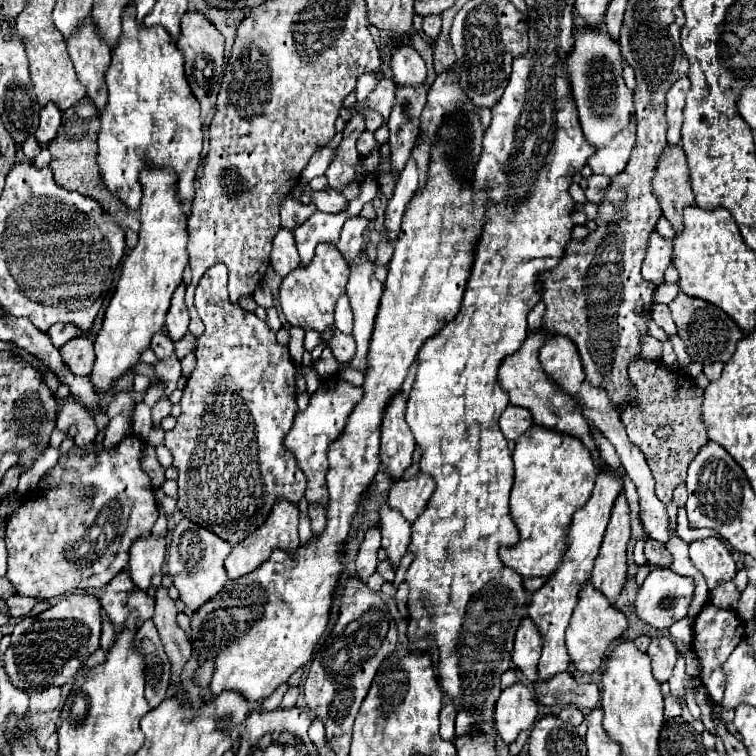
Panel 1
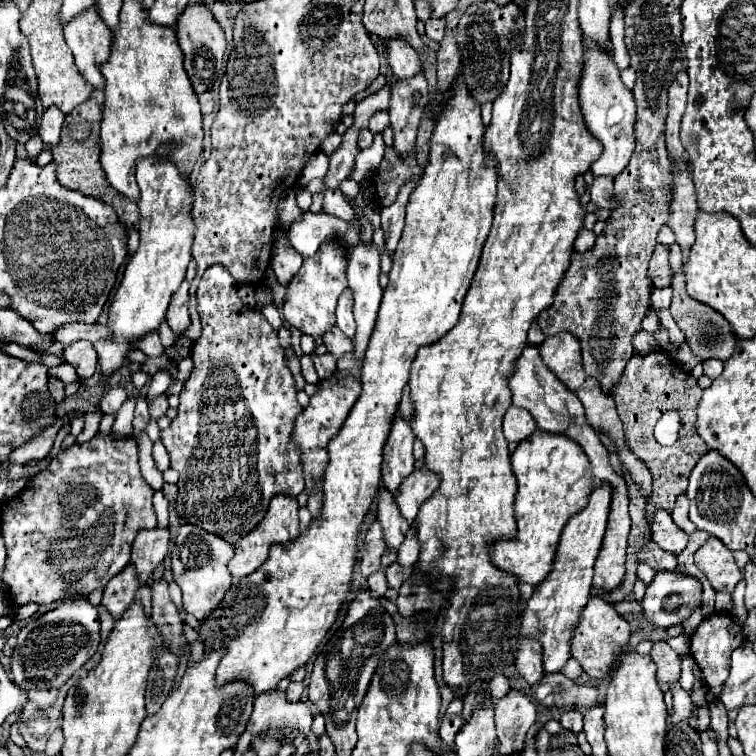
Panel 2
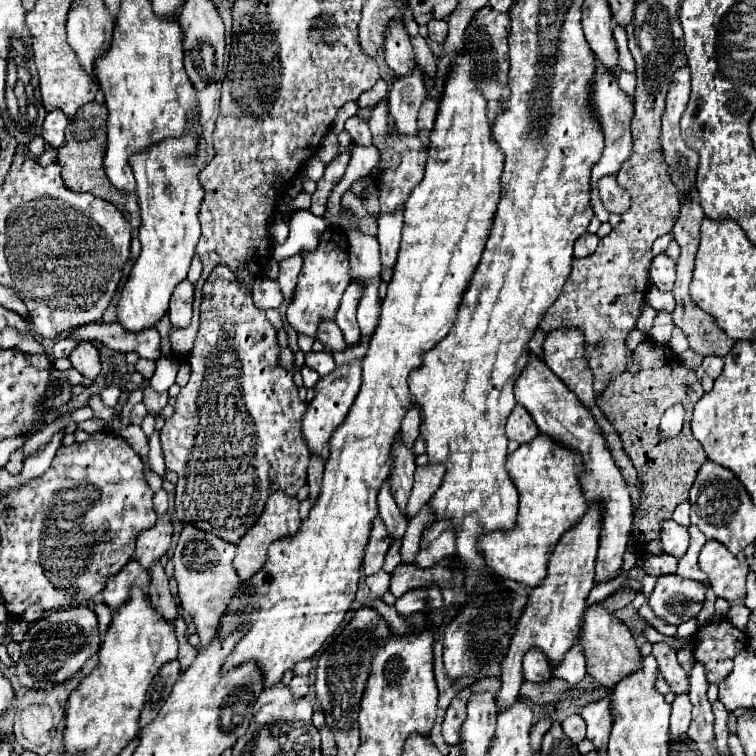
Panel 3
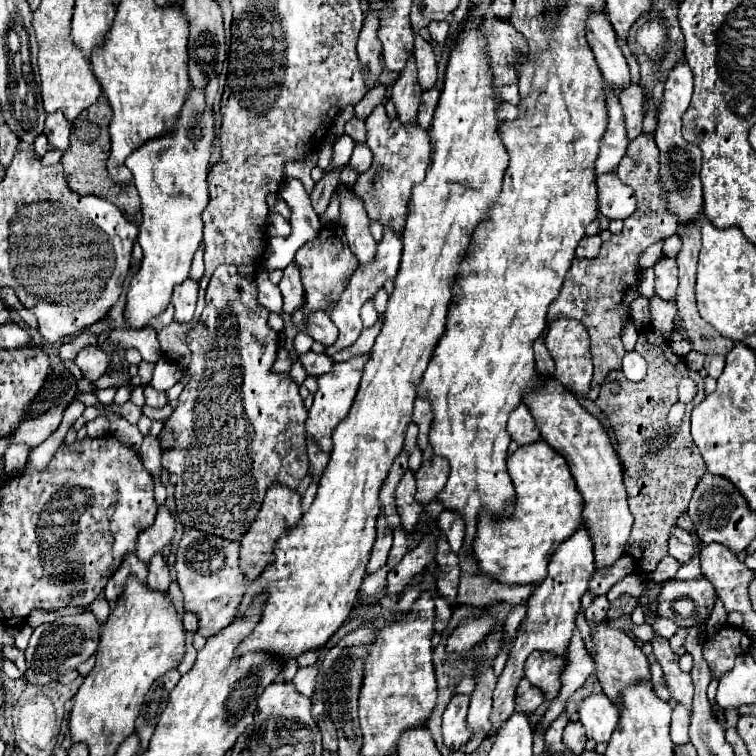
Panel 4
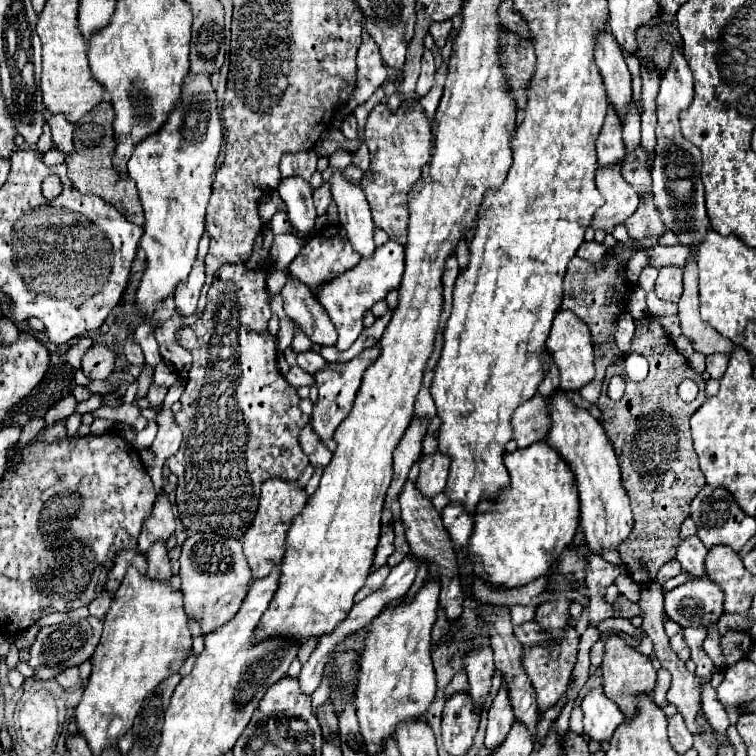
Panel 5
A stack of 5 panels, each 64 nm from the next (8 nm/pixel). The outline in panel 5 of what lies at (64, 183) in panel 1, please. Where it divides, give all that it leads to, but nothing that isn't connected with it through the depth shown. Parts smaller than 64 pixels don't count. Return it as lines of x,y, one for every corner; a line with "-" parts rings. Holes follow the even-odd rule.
100,102
84,118
80,118
80,122
76,122
74,152
66,156
68,178
80,194
96,194
96,196
104,198
106,202
112,202
130,222
142,226
144,224
144,214
142,214
140,198
136,194
136,186
130,182
130,178
120,178
112,170
112,154
114,154
112,120
114,120
112,104
110,102

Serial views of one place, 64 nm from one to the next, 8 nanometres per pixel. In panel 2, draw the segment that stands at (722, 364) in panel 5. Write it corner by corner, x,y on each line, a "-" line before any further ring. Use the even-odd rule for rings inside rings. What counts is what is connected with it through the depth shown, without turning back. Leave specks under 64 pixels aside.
708,360
708,362
702,362
704,364
704,374
708,376
708,378
718,378
720,374
722,374
722,364
724,362
720,362
720,360

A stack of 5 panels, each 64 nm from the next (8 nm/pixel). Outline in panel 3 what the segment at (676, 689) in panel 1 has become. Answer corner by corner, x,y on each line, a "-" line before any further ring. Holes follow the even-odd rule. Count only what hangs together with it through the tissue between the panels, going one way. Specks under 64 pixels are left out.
676,694
676,700
672,702
672,716
670,716
670,734
674,738
684,738
688,724
690,724
690,712
692,704
686,694

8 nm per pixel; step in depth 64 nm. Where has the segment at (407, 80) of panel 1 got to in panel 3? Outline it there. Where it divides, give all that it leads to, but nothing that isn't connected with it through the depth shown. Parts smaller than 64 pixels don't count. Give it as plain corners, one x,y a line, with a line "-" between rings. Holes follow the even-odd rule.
394,18
390,22
390,28
386,30
384,50
386,50
386,64
396,72
396,76
408,76
416,68
414,50
404,26
400,24
400,18

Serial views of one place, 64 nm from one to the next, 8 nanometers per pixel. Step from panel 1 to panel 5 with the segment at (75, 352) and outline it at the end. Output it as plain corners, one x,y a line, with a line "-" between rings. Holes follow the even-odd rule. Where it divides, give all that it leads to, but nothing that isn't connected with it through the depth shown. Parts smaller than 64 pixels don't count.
94,344
82,356
82,372
90,380
106,380
114,370
114,352
102,344

